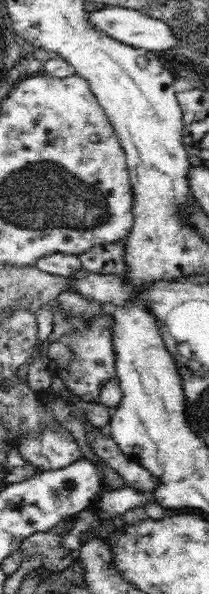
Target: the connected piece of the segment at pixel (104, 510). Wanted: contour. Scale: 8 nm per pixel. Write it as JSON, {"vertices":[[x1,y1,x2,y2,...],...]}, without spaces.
{"vertices":[[123,485,122,488,107,490,97,503,101,520,124,515,130,509,145,506,147,501,155,500,152,492,145,494,137,489]]}

